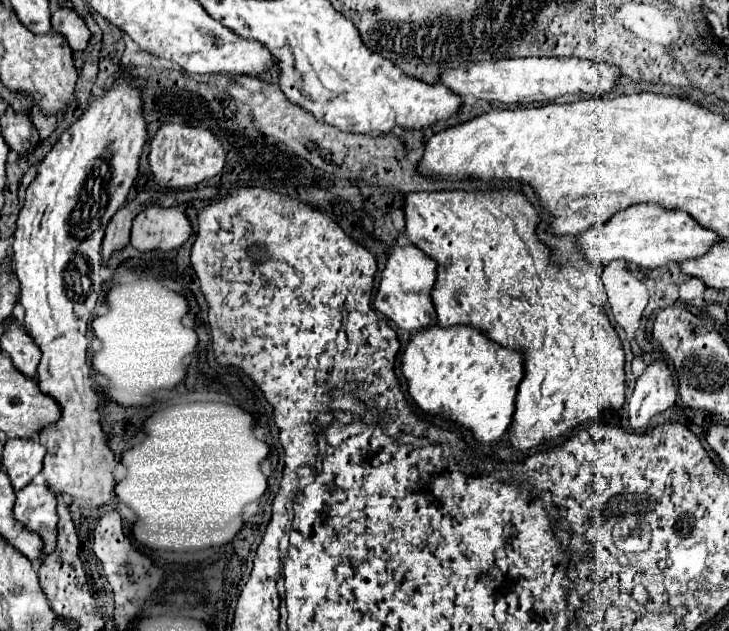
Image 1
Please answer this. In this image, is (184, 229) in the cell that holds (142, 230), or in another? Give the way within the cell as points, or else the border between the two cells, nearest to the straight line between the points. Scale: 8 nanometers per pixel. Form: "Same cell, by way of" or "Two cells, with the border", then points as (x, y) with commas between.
Same cell, by way of (143, 229)

